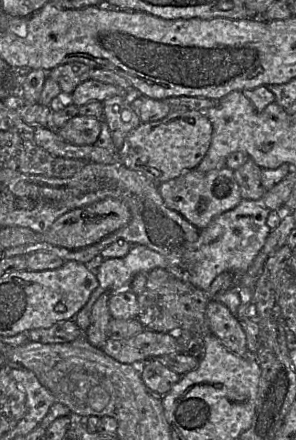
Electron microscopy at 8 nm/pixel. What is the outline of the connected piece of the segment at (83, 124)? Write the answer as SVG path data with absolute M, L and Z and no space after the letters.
M77 115L56 130L59 136L74 145L93 145L101 131L101 119Z

